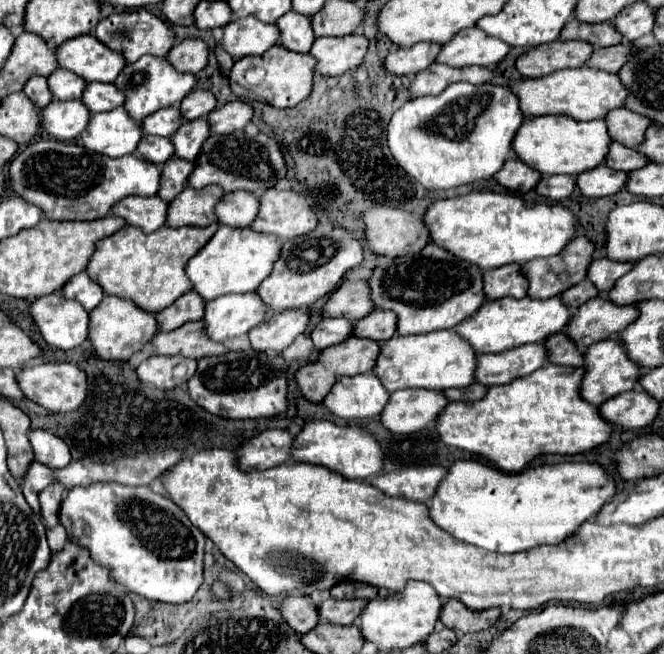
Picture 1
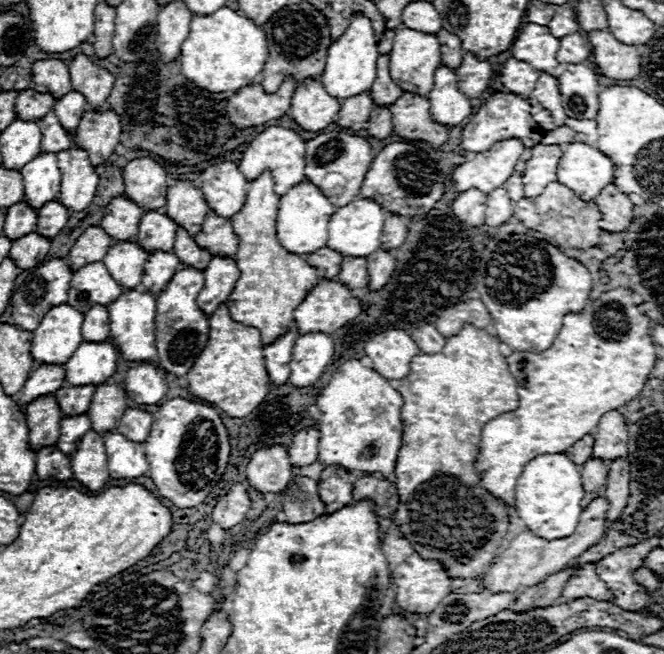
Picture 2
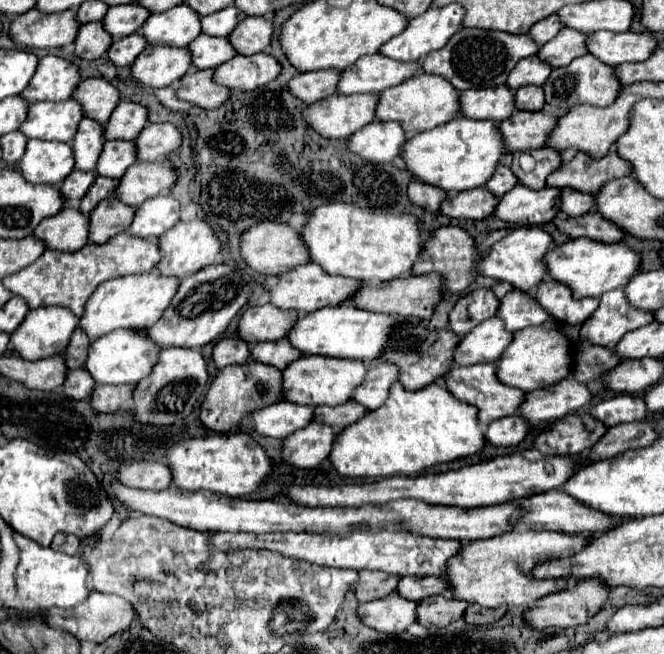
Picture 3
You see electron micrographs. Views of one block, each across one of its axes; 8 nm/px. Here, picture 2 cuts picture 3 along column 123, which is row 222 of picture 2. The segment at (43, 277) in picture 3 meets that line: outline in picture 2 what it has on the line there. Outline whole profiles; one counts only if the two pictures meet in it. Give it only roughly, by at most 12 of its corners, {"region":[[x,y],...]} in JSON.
{"region":[[264,170],[232,216],[236,322],[272,344],[316,270],[276,238],[280,196]]}

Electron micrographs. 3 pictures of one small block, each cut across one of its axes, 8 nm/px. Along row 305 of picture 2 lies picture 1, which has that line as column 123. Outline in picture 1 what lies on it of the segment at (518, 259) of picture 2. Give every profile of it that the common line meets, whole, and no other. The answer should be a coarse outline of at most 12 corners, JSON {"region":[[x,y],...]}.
{"region":[[150,486],[66,490],[60,524],[126,590],[188,602],[204,536]]}

